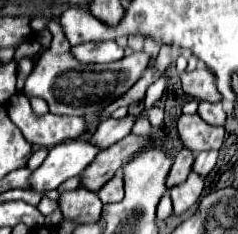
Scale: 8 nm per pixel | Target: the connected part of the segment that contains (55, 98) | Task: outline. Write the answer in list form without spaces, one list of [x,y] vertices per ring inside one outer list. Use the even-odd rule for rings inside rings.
[[[57,20],[49,22],[49,32],[53,34],[53,40],[47,50],[39,54],[35,60],[33,72],[25,80],[23,94],[43,98],[49,104],[51,114],[63,114],[63,116],[89,116],[99,114],[105,106],[109,106],[115,98],[123,96],[145,72],[149,66],[151,56],[145,52],[137,52],[133,58],[123,58],[109,64],[83,64],[73,58],[71,46],[59,26]]]

